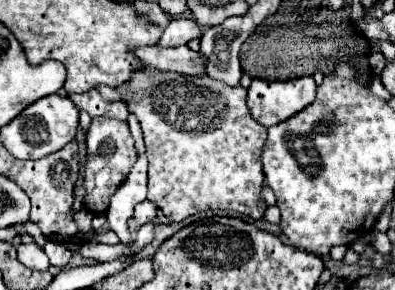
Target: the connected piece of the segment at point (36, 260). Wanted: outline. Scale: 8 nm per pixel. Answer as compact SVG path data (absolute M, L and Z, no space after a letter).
M20 243L20 245L16 247L16 253L18 253L20 263L26 265L26 267L30 267L30 269L36 269L36 271L48 271L48 267L50 267L46 253L44 253L36 243L30 243L30 245Z

